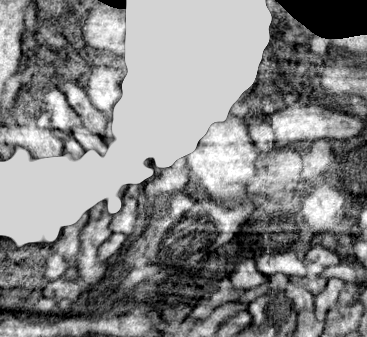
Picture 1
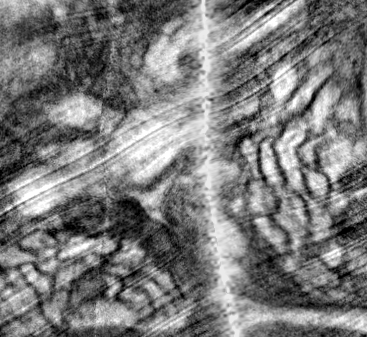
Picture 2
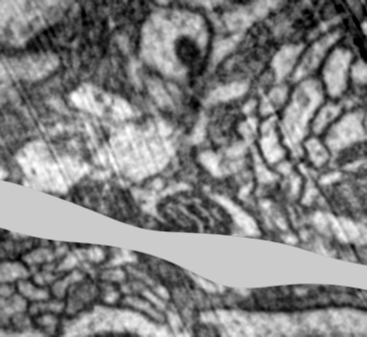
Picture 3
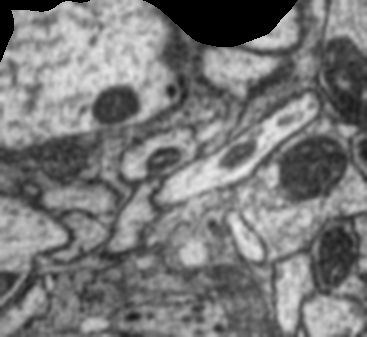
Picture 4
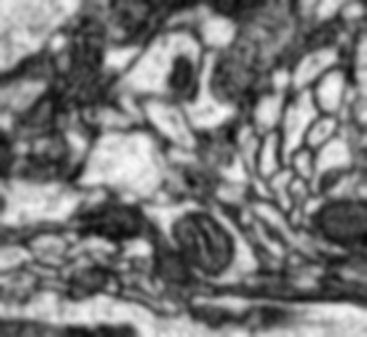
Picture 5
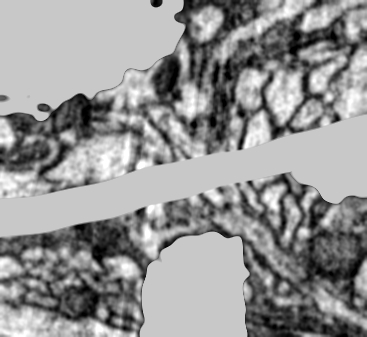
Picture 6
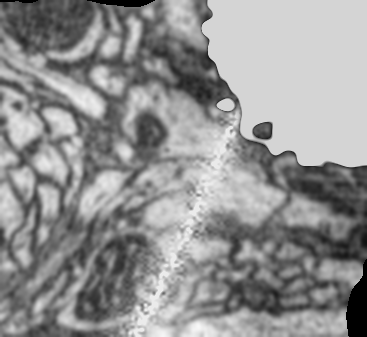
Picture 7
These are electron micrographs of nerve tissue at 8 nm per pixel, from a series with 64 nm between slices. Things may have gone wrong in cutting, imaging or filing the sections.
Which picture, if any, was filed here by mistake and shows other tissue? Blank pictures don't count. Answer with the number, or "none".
4

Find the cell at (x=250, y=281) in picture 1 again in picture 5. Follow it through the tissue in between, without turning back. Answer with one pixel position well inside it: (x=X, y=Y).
(x=132, y=247)

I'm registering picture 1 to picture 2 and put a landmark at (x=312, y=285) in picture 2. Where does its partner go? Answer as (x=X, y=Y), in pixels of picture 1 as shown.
(x=68, y=295)

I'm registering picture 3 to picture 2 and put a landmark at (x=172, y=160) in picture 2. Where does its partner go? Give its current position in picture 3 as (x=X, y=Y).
(x=169, y=162)

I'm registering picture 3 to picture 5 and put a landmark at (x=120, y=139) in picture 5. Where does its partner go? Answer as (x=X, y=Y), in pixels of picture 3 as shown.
(x=134, y=137)

